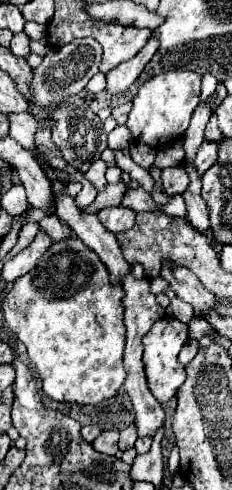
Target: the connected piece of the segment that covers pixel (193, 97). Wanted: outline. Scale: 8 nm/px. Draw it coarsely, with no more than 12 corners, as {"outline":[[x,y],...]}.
{"outline":[[166,71],[138,89],[126,127],[158,149],[184,135],[200,75]]}

